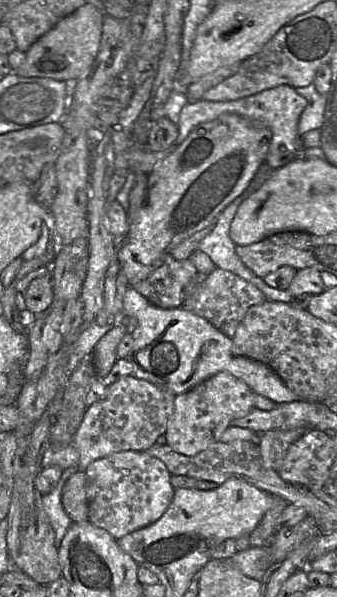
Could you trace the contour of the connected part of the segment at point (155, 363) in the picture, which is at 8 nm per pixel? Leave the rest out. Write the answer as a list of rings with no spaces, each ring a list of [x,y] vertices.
[[[128,287],[124,294],[122,315],[125,318],[133,317],[137,320],[137,327],[130,333],[134,343],[130,360],[134,363],[133,376],[139,379],[145,379],[176,396],[189,391],[214,374],[226,371],[243,380],[254,393],[265,396],[277,404],[299,401],[298,396],[286,386],[281,377],[271,367],[261,361],[234,353],[232,339],[201,316],[181,307],[159,308],[150,303],[133,287]]]

